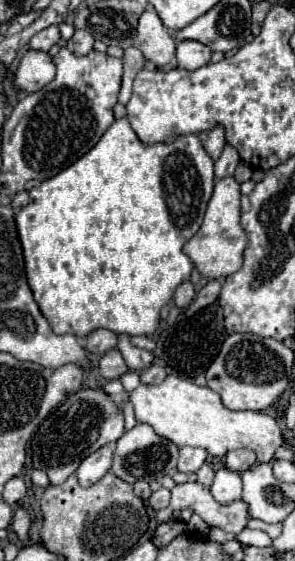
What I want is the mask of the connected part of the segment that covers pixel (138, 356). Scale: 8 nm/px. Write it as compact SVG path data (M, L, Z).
M121 334L121 336L119 336L117 348L121 350L123 360L125 360L125 364L129 366L129 370L139 372L139 370L145 370L147 366L151 366L151 362L153 362L153 354L151 354L149 350L135 348L135 346L129 342L129 336L127 336L127 334Z

